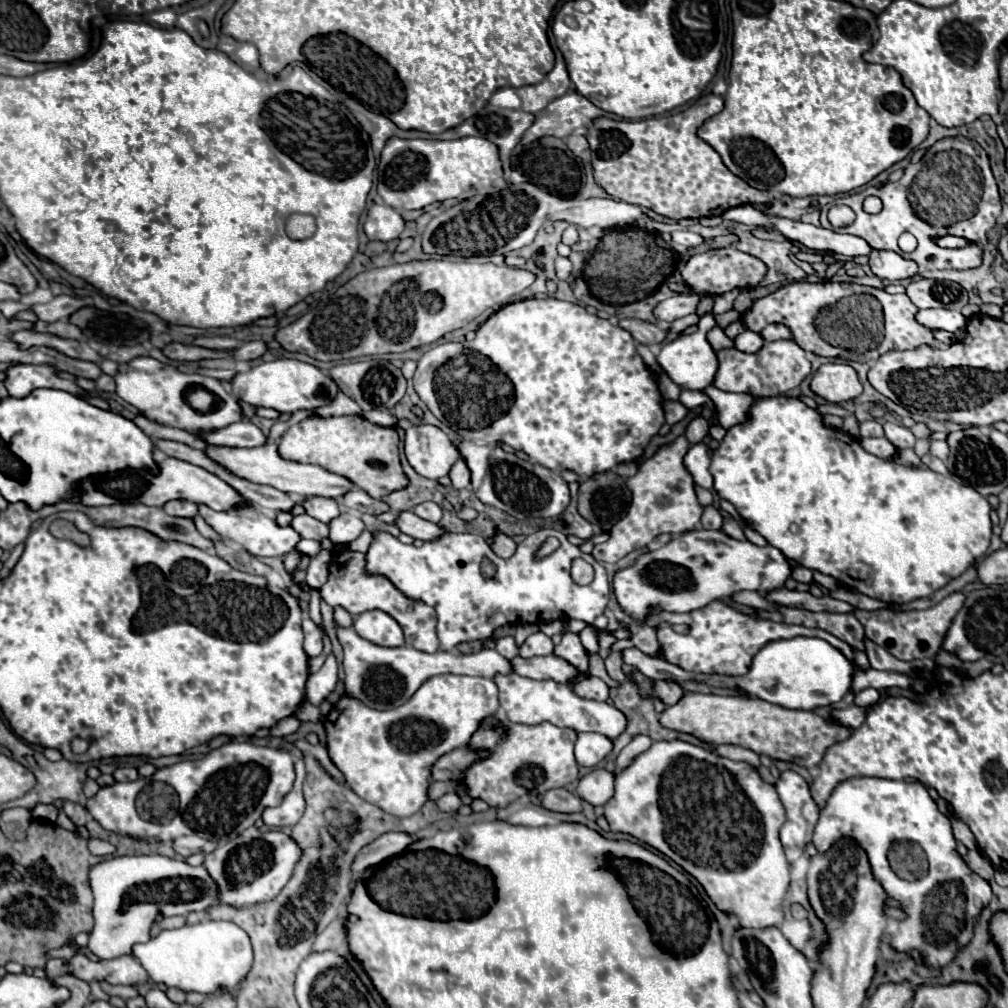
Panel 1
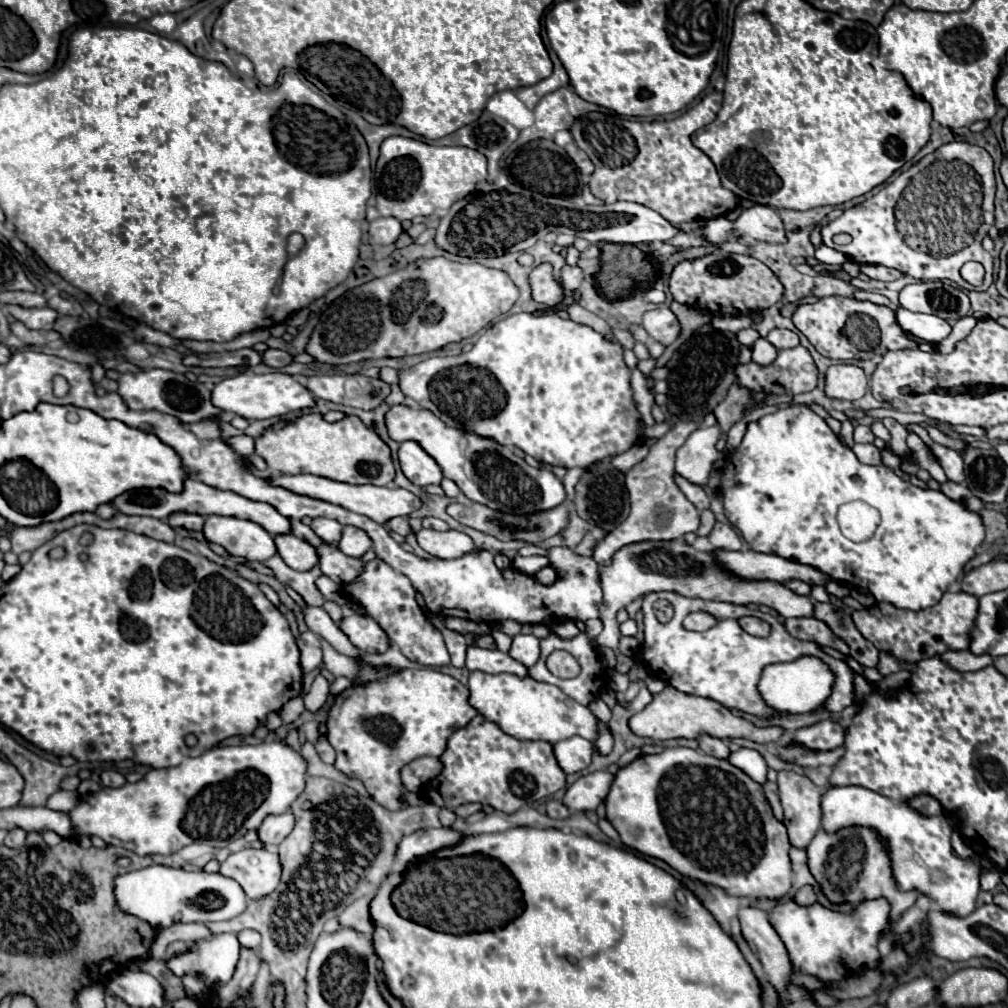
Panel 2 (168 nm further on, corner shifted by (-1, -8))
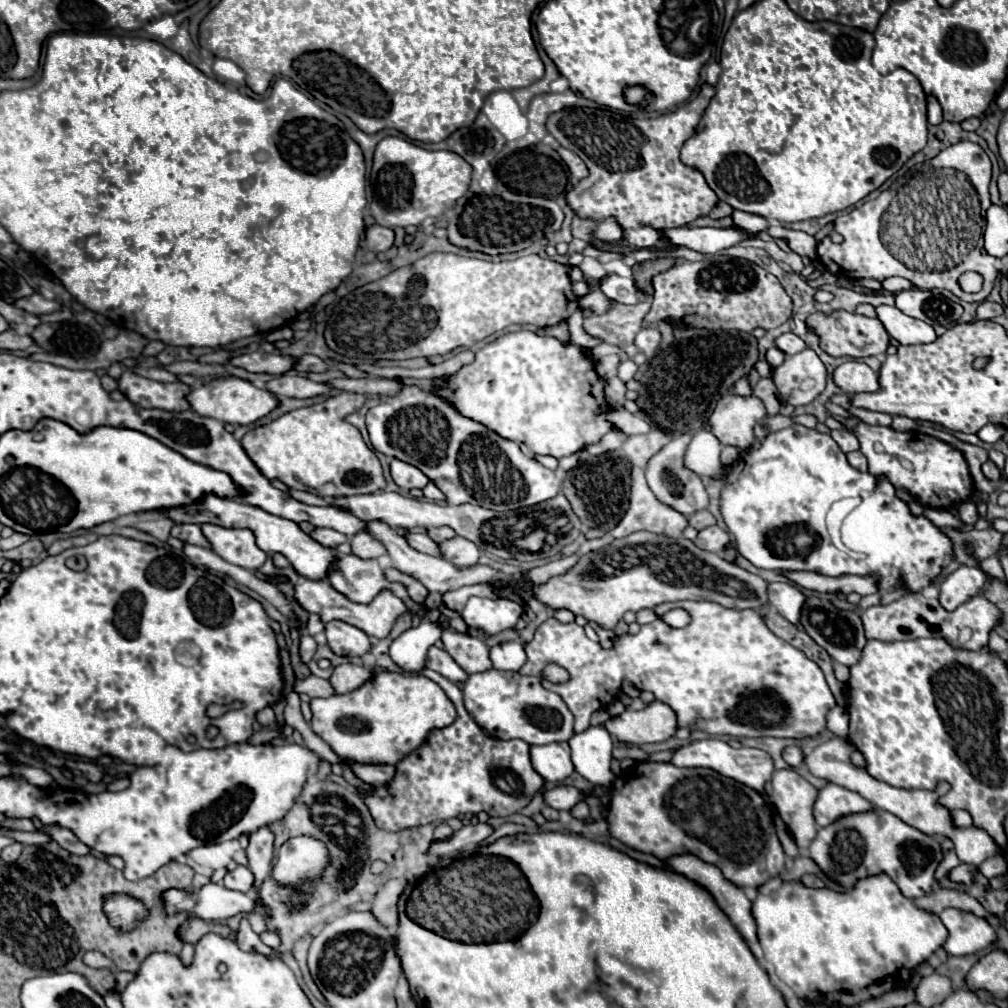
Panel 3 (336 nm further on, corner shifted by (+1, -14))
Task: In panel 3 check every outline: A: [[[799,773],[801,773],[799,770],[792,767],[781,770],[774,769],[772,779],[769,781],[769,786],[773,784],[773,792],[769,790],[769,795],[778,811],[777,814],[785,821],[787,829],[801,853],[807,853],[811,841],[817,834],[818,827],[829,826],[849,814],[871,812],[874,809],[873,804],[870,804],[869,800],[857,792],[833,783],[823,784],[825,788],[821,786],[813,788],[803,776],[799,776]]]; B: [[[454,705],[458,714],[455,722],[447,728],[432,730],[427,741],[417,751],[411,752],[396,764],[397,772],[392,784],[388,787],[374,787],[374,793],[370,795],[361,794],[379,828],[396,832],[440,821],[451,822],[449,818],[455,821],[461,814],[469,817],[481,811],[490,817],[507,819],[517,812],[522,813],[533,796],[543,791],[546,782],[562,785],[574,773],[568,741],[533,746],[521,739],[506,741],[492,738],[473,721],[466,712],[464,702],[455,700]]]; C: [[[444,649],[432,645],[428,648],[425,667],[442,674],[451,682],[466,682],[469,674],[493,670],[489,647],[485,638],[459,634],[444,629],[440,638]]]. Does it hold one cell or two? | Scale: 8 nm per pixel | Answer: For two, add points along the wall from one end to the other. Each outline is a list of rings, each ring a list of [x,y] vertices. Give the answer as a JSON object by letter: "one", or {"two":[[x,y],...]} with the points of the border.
{"A":{"two":[[818,788],[812,811],[814,822],[818,826]]},"B":{"two":[[530,745],[529,752],[532,766],[546,781]]},"C":{"two":[[443,649],[455,662],[468,674]]}}

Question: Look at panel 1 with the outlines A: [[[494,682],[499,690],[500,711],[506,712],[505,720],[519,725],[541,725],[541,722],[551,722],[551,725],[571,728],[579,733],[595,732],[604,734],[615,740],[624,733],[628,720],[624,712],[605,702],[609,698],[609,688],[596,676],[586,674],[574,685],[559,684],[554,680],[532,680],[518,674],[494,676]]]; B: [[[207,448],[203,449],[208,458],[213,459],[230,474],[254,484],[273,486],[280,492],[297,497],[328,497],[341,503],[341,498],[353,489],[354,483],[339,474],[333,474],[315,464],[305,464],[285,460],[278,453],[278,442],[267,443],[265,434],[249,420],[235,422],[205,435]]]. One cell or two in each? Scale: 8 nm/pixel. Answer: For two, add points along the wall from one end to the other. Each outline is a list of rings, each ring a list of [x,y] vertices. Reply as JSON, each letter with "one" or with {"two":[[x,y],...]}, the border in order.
{"A":{"two":[[571,685],[571,689],[579,697],[604,701]]},"B":{"two":[[207,443],[229,445],[232,447],[254,447],[266,443]]}}

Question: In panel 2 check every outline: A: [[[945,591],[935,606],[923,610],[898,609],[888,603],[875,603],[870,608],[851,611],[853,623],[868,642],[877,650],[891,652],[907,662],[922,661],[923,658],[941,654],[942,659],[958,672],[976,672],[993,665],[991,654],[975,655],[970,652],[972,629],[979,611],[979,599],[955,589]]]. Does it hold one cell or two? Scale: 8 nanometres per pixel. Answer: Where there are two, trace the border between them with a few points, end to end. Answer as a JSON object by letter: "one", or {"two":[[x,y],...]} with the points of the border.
{"A":{"two":[[969,651],[950,650],[942,655]]}}

